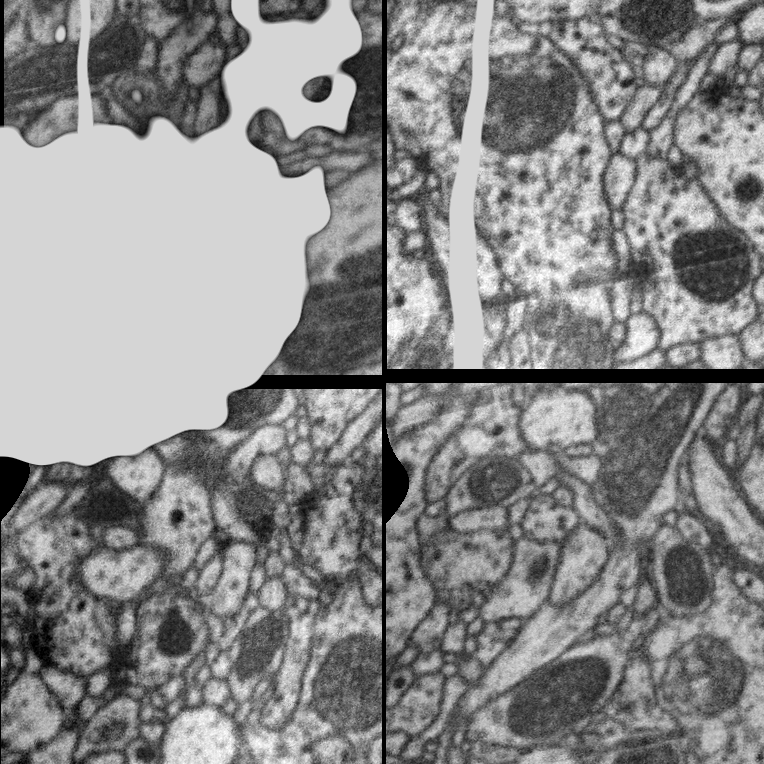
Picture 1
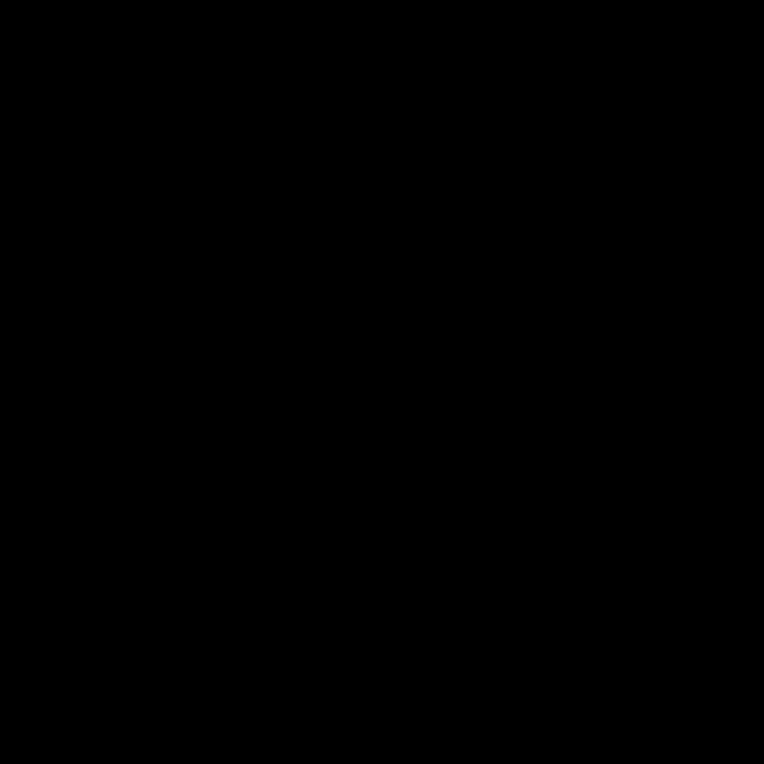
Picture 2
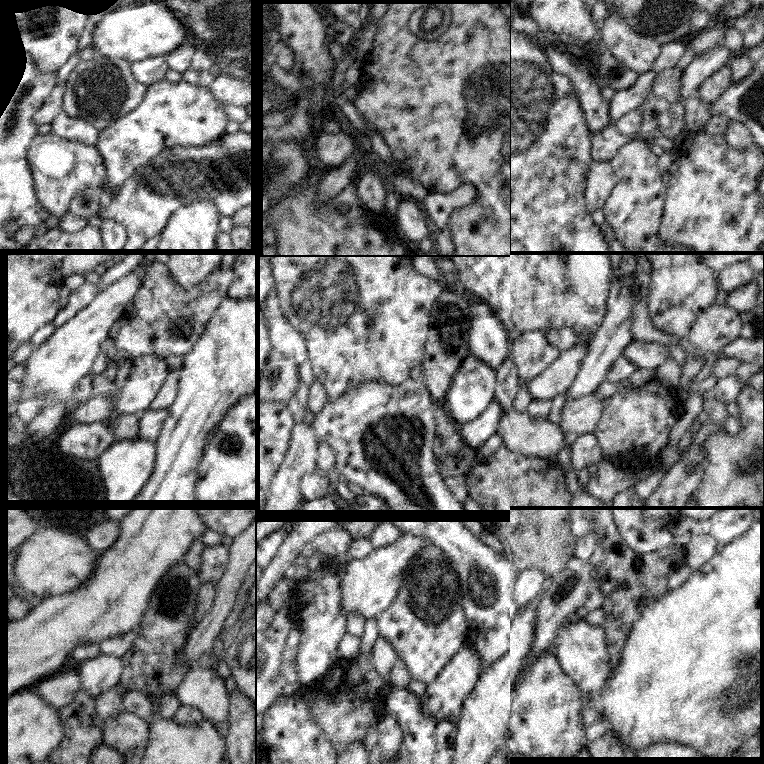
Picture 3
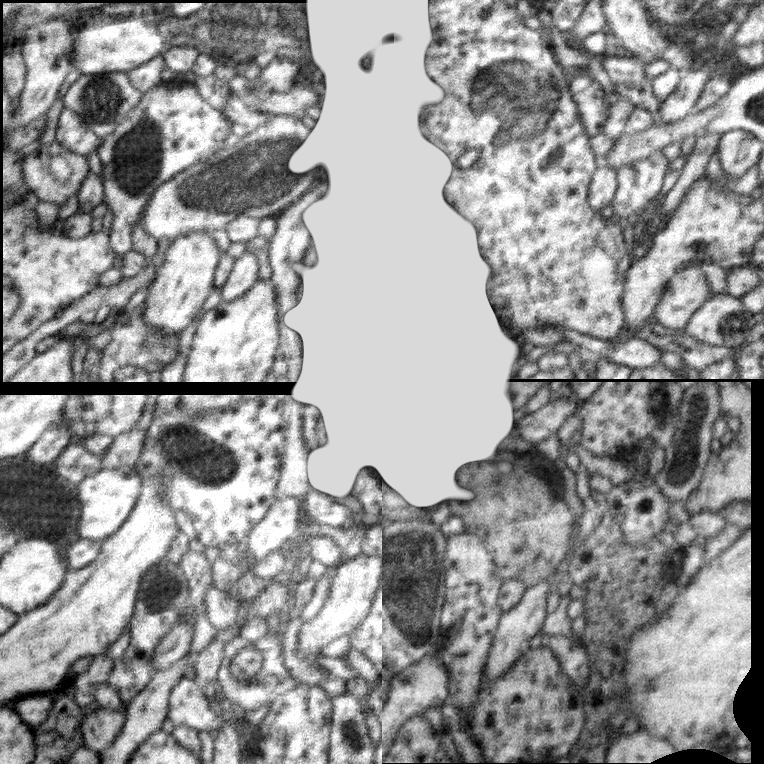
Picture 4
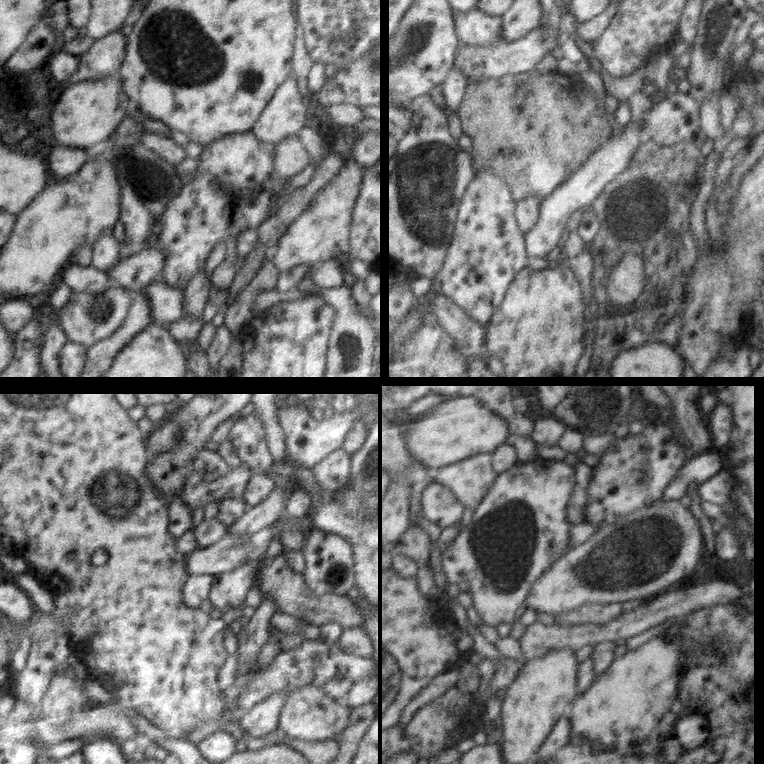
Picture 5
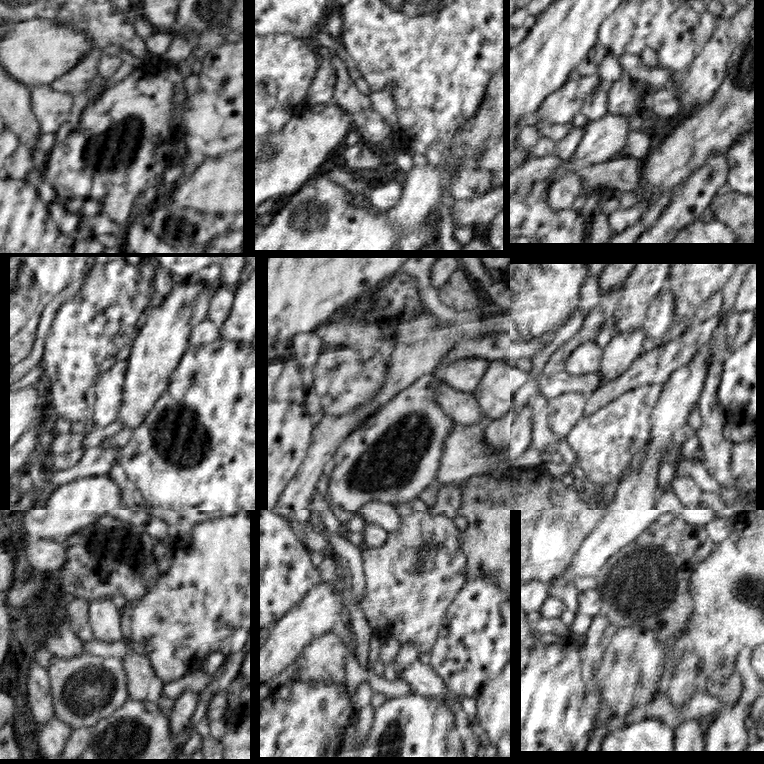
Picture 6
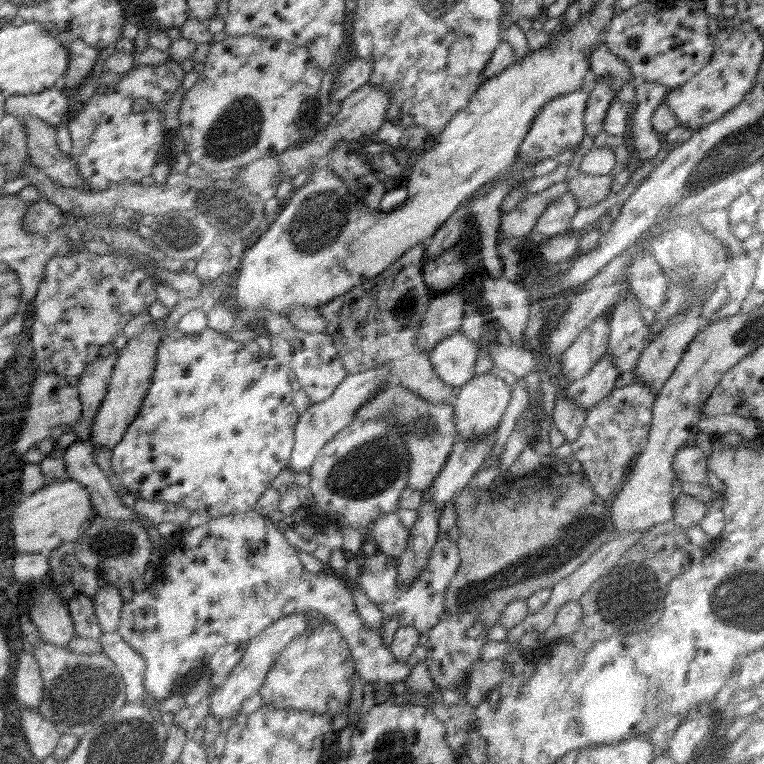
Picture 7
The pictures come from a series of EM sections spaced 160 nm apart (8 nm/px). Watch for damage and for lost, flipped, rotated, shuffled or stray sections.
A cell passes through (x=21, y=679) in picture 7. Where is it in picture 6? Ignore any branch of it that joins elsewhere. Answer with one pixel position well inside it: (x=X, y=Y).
(x=39, y=693)

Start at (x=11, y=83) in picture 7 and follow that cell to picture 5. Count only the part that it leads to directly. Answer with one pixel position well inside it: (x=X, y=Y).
(x=456, y=430)

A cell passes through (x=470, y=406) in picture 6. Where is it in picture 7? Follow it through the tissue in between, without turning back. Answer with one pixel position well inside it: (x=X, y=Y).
(x=377, y=326)

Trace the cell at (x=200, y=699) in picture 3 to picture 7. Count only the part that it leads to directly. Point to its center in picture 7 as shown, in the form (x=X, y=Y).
(x=132, y=665)

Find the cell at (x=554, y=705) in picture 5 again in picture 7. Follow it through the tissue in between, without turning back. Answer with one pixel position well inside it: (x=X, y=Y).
(x=133, y=376)

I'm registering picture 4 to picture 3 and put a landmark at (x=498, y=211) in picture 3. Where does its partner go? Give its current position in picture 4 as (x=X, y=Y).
(x=501, y=205)

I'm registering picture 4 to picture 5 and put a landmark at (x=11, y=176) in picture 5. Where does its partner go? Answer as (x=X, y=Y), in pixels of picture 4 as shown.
(x=13, y=576)

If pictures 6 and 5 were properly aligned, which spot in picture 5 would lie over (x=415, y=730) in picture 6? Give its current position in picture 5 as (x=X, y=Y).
(x=417, y=351)

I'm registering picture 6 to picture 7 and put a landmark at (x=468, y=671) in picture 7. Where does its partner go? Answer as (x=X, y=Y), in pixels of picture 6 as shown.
(x=473, y=663)

